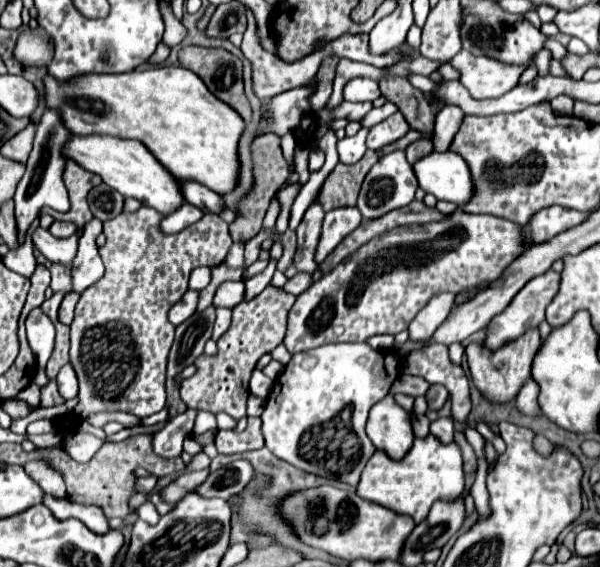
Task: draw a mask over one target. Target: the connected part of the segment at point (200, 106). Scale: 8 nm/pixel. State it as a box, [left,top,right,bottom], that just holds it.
[46,67,244,195]

